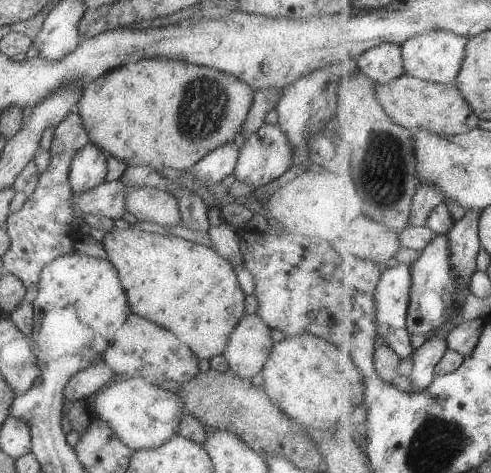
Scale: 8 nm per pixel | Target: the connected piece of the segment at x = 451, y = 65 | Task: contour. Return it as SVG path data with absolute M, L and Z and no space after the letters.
M433 30L402 45L406 73L437 84L456 84L463 68L468 39L447 30Z

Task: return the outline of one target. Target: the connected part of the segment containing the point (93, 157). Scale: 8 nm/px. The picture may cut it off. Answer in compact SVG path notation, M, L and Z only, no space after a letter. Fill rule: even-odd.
M91 142L77 150L68 172L71 190L81 194L103 182L107 170L106 158L106 153Z

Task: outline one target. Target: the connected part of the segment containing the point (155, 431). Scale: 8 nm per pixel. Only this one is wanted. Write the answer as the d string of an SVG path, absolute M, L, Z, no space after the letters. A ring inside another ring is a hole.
M143 377L118 378L118 381L100 389L91 402L93 416L105 422L121 440L121 444L132 451L153 449L167 442L175 435L175 430L183 412L183 402L177 393L159 388Z

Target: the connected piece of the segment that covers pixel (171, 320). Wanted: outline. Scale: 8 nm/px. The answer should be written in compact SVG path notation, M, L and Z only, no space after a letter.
M115 227L104 234L101 243L117 271L131 313L172 332L198 360L222 354L229 334L245 314L246 297L227 260L211 247L132 228Z

